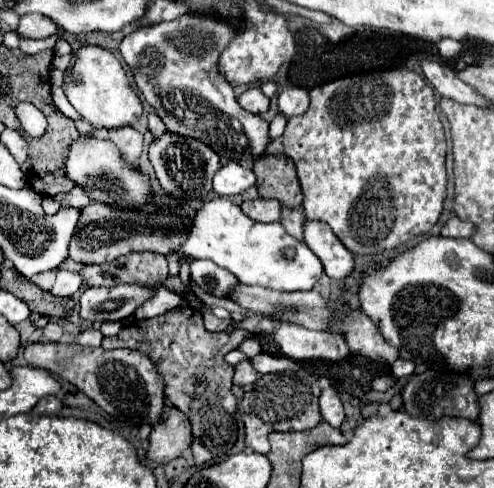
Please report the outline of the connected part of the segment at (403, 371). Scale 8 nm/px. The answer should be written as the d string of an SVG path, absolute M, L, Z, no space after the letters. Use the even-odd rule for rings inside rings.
M399 358L393 365L391 365L391 372L398 379L401 377L406 377L414 373L416 364L411 360L404 360Z

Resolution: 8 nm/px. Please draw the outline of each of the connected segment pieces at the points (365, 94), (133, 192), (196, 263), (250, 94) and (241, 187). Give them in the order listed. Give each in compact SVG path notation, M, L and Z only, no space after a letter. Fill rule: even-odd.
M398 68L398 70L390 70L390 72L374 72L374 74L364 74L364 76L348 76L348 78L340 78L328 84L322 84L320 88L310 90L310 108L308 112L300 114L300 116L292 116L286 124L284 130L284 154L290 156L296 164L298 170L298 178L302 184L302 192L304 192L304 214L308 220L320 220L326 222L332 232L340 238L340 242L354 254L362 254L362 256L376 256L382 252L390 252L398 246L404 246L408 240L426 234L440 218L442 214L442 206L446 200L446 138L444 138L444 128L440 122L440 116L436 112L436 98L434 98L434 90L432 86L416 72Z
M80 136L80 138L72 140L68 146L66 160L64 160L64 174L78 188L82 188L90 200L108 204L108 206L118 208L118 210L126 210L126 208L134 208L134 206L140 208L142 204L146 204L148 196L154 196L148 174L144 174L136 166L128 164L122 158L116 144L106 140L106 138Z
M192 260L190 262L190 278L204 292L210 292L218 298L228 298L228 294L236 286L240 286L240 280L232 272L212 264L210 260Z
M250 88L238 96L238 104L252 114L264 114L270 106L270 100L262 94L260 88Z
M226 162L214 176L214 192L218 196L236 196L254 186L254 182L256 176L250 168L244 168L238 162Z

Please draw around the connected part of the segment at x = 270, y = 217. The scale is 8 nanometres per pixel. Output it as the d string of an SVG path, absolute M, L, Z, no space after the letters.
M256 198L242 202L242 210L254 218L256 222L280 222L280 212L282 204L278 200L268 200L268 198Z

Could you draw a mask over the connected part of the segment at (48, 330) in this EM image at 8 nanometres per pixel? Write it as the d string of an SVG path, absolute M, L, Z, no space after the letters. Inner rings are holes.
M48 322L48 324L44 326L44 330L42 330L42 336L44 336L44 340L48 340L48 342L58 342L58 340L62 338L62 328L60 328L58 324L54 324L54 322Z

